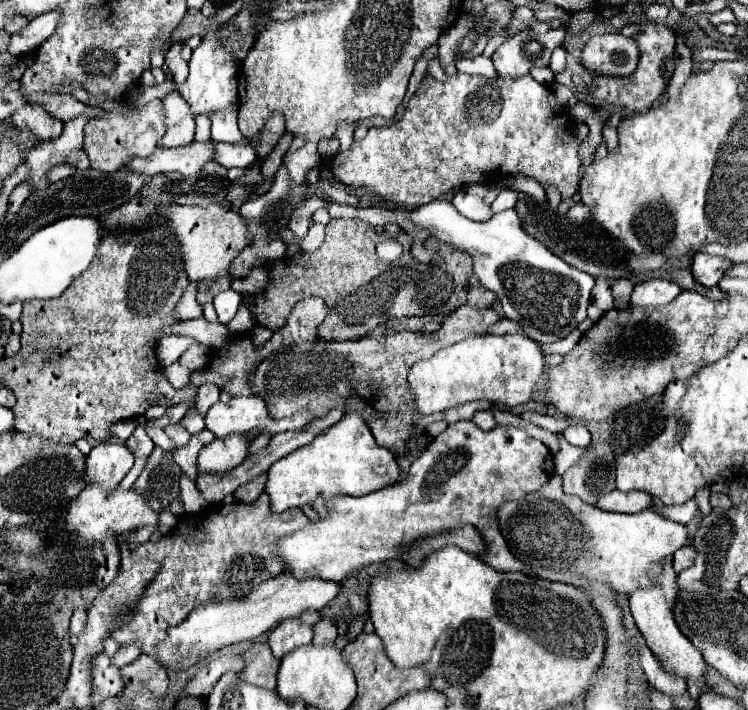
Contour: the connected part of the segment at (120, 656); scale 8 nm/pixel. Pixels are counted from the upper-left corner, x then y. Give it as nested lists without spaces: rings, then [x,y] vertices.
[[[124,644],[124,646],[120,646],[120,650],[112,656],[112,660],[114,660],[114,664],[116,664],[118,668],[122,668],[122,666],[132,664],[140,654],[142,654],[140,646],[136,646],[136,644]]]

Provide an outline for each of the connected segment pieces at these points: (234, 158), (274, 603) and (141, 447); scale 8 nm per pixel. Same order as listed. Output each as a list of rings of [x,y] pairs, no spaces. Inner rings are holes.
[[[214,142],[214,146],[218,148],[218,164],[222,164],[224,168],[248,168],[256,160],[256,154],[250,144]]]
[[[282,572],[274,580],[262,582],[258,588],[254,588],[248,596],[232,598],[226,602],[208,602],[174,628],[168,628],[168,636],[164,642],[156,646],[154,660],[164,666],[168,672],[180,674],[196,666],[200,660],[208,658],[210,654],[246,640],[256,640],[264,632],[272,630],[278,622],[286,618],[298,618],[304,610],[314,608],[322,610],[340,590],[340,584],[336,582],[324,582],[324,580],[294,580],[294,576],[286,576]]]
[[[144,415],[138,416],[133,421],[136,424],[136,430],[134,431],[134,434],[132,434],[132,438],[128,440],[126,446],[130,448],[130,452],[132,452],[134,458],[136,458],[136,464],[134,464],[134,468],[130,470],[130,474],[132,474],[134,480],[136,480],[138,474],[140,474],[140,470],[142,470],[142,466],[146,466],[148,455],[152,452],[155,445],[146,434],[143,427],[142,422],[146,421],[146,417]]]

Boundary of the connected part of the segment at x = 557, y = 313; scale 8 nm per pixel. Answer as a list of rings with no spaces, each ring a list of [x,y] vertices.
[[[434,200],[412,210],[410,218],[416,226],[428,230],[438,240],[466,250],[474,258],[478,280],[500,298],[506,318],[518,322],[524,334],[538,344],[562,340],[586,320],[594,278],[568,266],[544,244],[528,236],[514,210],[494,214],[488,222],[472,222],[458,214],[448,200]]]

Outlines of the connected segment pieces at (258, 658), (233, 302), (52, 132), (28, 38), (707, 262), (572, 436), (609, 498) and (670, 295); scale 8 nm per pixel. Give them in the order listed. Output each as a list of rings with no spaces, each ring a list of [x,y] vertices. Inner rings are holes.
[[[256,642],[244,656],[246,668],[240,672],[242,680],[248,680],[250,684],[258,684],[262,688],[276,688],[276,674],[280,668],[280,660],[274,658],[270,646],[264,642]]]
[[[224,290],[214,296],[214,308],[216,308],[218,320],[222,324],[228,324],[234,318],[240,304],[242,304],[242,294],[238,294],[234,290]]]
[[[24,104],[12,114],[12,124],[16,128],[28,128],[42,140],[52,140],[62,134],[62,122],[50,116],[40,104]]]
[[[48,12],[34,18],[26,28],[12,34],[8,54],[24,56],[24,54],[34,52],[34,48],[38,48],[38,44],[42,44],[42,40],[46,40],[46,36],[54,32],[56,24],[58,24],[58,12]]]
[[[698,252],[698,254],[694,254],[694,262],[692,262],[694,280],[700,282],[702,286],[716,286],[720,282],[720,278],[724,276],[726,268],[730,268],[730,264],[732,262],[726,258]]]
[[[570,424],[570,426],[562,432],[562,436],[564,436],[566,442],[572,444],[572,446],[580,446],[580,448],[590,446],[590,432],[588,432],[582,424]]]
[[[614,490],[606,496],[600,496],[594,506],[606,512],[642,512],[644,508],[648,508],[648,504],[652,504],[652,498],[646,492]]]
[[[648,280],[634,286],[630,306],[642,306],[642,308],[656,308],[672,302],[682,288],[670,280]]]

